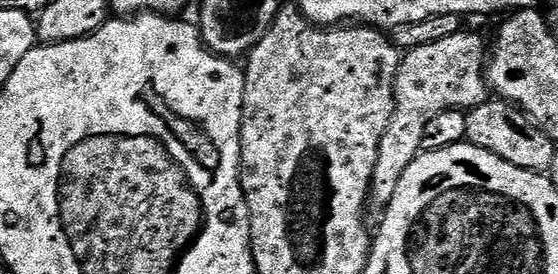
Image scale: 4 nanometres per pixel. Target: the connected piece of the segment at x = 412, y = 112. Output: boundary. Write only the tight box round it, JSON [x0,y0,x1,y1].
[369,29,489,212]

